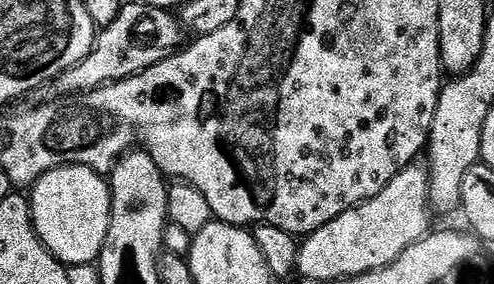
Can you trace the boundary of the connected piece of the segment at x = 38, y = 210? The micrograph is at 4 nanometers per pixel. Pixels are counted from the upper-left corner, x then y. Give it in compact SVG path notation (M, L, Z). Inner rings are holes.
M74 164L51 170L32 185L31 203L35 230L56 260L72 266L92 264L100 257L113 209L109 180L102 173Z

